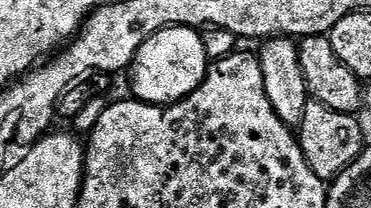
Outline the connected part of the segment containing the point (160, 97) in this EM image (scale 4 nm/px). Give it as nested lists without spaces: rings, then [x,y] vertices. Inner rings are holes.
[[[167,28],[152,35],[139,48],[133,65],[133,95],[148,104],[167,106],[189,96],[205,78],[210,61],[205,52],[203,35],[191,28]]]

